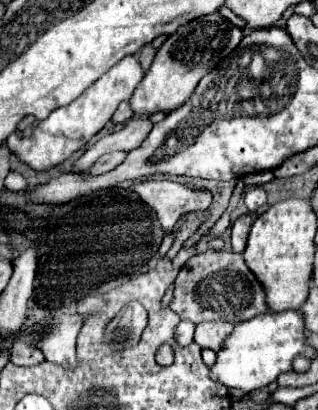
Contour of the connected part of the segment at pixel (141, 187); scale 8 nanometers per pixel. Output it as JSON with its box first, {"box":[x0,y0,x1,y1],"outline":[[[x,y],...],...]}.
{"box":[130,179,212,231],"outline":[[[167,179],[134,181],[130,189],[158,213],[158,221],[166,231],[172,231],[184,213],[202,211],[212,203],[210,191],[192,191]]]}

